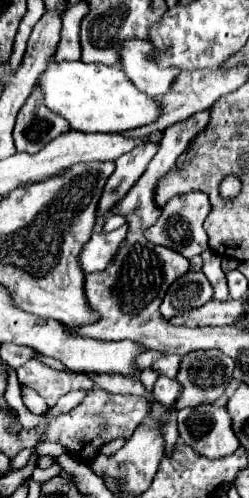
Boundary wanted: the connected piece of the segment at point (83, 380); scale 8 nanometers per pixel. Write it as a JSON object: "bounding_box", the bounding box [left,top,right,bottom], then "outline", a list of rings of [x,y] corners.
{"bounding_box":[17,358,95,406],"outline":[[[31,358],[27,364],[17,368],[19,382],[27,388],[33,388],[47,406],[55,406],[55,402],[71,392],[71,390],[93,390],[95,382],[89,376],[83,374],[69,374],[69,372],[59,372],[43,364],[39,358]]]}

